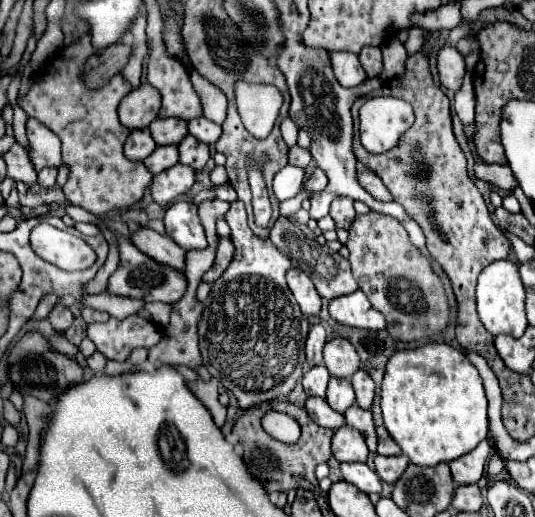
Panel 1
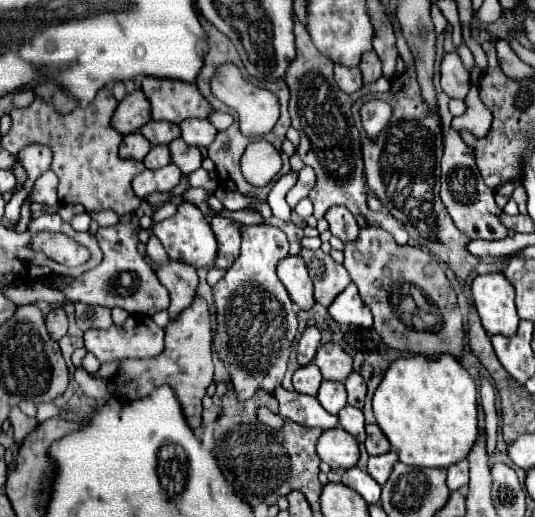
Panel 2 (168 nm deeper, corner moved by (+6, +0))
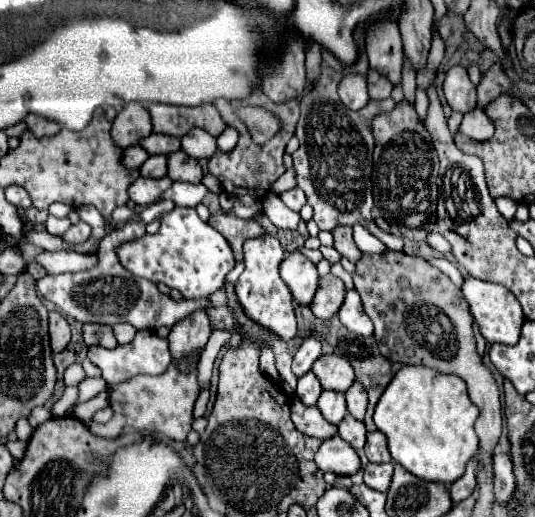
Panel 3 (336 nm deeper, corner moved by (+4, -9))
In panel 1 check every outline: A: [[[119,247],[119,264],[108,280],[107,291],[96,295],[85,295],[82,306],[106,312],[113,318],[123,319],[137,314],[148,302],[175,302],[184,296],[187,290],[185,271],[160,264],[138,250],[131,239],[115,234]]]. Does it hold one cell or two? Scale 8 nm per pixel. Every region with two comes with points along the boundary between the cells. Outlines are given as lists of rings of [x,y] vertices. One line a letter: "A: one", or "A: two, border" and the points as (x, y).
A: two, border (107, 292), (142, 298), (145, 302)

